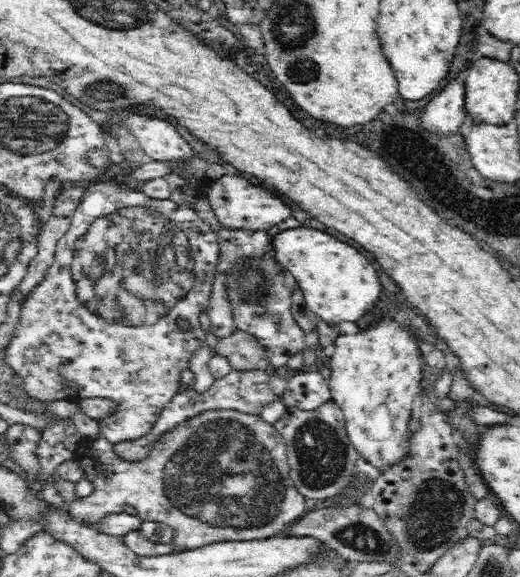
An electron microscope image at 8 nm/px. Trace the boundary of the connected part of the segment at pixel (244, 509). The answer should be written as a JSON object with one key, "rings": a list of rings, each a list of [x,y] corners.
{"rings":[[[234,409],[204,411],[204,413],[200,413],[198,417],[194,417],[191,421],[176,427],[173,433],[166,435],[161,441],[156,442],[156,446],[151,452],[151,455],[142,462],[128,463],[118,459],[118,457],[114,455],[114,452],[112,452],[112,444],[102,437],[102,435],[100,435],[99,439],[92,441],[90,445],[86,445],[86,448],[80,447],[76,458],[88,479],[94,484],[95,491],[89,497],[81,498],[67,508],[72,516],[90,525],[102,525],[110,515],[122,512],[122,507],[124,507],[126,503],[130,503],[136,507],[137,514],[142,516],[144,521],[160,521],[173,527],[176,531],[176,535],[173,539],[176,544],[183,546],[182,551],[202,548],[205,545],[215,544],[216,542],[246,541],[246,539],[267,540],[276,537],[278,533],[284,531],[286,525],[290,525],[290,523],[295,524],[298,519],[306,513],[305,500],[296,492],[296,488],[294,488],[289,476],[290,467],[287,461],[287,450],[286,446],[284,446],[284,439],[280,436],[280,433],[274,430],[272,424],[266,423],[266,421],[263,421],[259,416],[240,413]]]}

